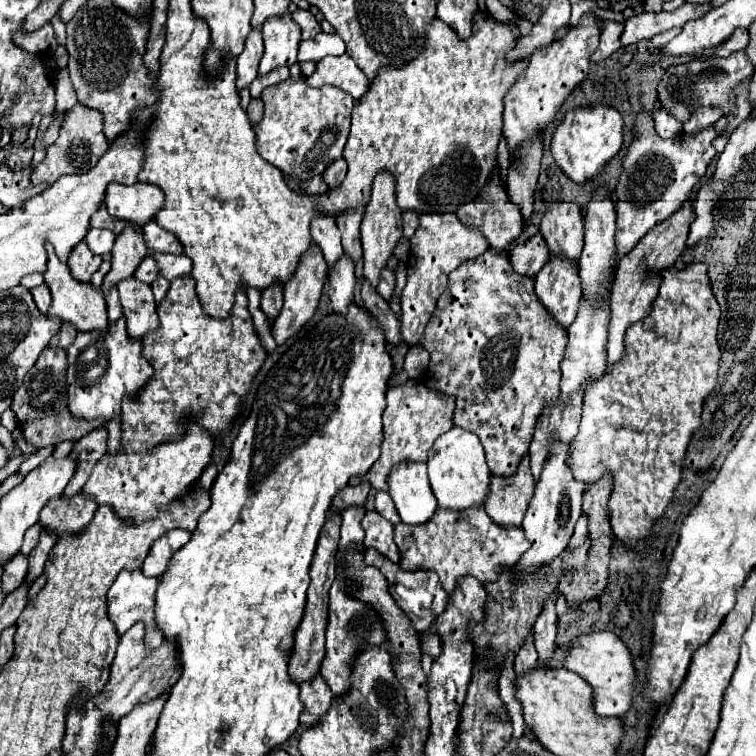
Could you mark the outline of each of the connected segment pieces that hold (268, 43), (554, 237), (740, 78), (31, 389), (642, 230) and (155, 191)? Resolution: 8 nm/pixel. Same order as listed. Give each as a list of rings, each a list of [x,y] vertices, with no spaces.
[[[289,14],[281,18],[269,18],[261,32],[265,40],[265,54],[259,64],[259,76],[267,76],[279,66],[291,66],[297,62],[301,28],[297,28]]]
[[[553,202],[541,220],[541,236],[551,256],[577,260],[583,248],[583,216],[579,206]]]
[[[745,50],[733,52],[727,58],[709,56],[703,60],[675,64],[663,74],[663,78],[659,82],[659,88],[657,88],[659,102],[679,122],[689,120],[693,116],[693,108],[697,108],[697,106],[715,106],[715,108],[721,108],[723,114],[727,116],[735,108],[737,86],[751,76],[753,76],[753,64],[749,62]]]
[[[45,348],[37,364],[27,372],[21,388],[13,394],[11,410],[19,420],[19,428],[25,440],[35,448],[55,446],[65,440],[75,442],[87,432],[97,428],[97,420],[87,422],[87,420],[75,420],[71,416],[65,400],[65,372],[67,372],[67,354],[59,348]]]
[[[639,114],[635,120],[635,130],[637,138],[629,146],[623,160],[625,172],[621,174],[617,186],[617,256],[627,254],[657,222],[669,218],[685,200],[689,200],[691,190],[717,154],[711,146],[713,138],[717,138],[713,128],[699,134],[679,134],[671,140],[663,140],[653,128],[653,118],[649,114]]]
[[[137,182],[133,186],[109,184],[105,194],[105,208],[113,218],[127,220],[131,224],[143,226],[155,218],[155,214],[163,208],[161,188],[155,184]]]

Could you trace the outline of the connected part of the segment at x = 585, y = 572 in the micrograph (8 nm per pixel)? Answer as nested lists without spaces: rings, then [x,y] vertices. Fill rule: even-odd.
[[[695,262],[681,270],[667,268],[661,272],[661,278],[663,280],[659,286],[659,296],[653,302],[651,314],[645,320],[633,324],[625,334],[625,356],[621,358],[621,362],[607,366],[605,374],[597,382],[589,384],[583,398],[583,418],[581,418],[579,434],[571,442],[569,466],[573,470],[573,476],[577,476],[577,480],[581,480],[585,486],[591,484],[583,494],[583,510],[591,518],[589,522],[591,548],[589,548],[587,566],[581,570],[573,570],[571,574],[565,574],[561,578],[559,590],[563,592],[569,610],[581,612],[583,602],[597,600],[605,592],[607,578],[609,578],[611,546],[615,538],[621,540],[625,546],[633,546],[641,538],[647,538],[653,530],[653,524],[663,516],[665,508],[673,500],[673,492],[677,490],[677,484],[681,482],[681,468],[685,464],[685,452],[689,440],[693,438],[693,432],[701,426],[701,412],[703,412],[705,398],[715,388],[719,358],[721,358],[719,344],[717,344],[717,326],[719,326],[721,310],[709,286],[707,264]]]

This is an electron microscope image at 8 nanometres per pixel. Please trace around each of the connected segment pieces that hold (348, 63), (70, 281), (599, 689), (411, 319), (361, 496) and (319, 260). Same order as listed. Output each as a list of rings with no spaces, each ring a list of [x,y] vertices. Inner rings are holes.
[[[347,54],[327,56],[325,60],[319,60],[315,72],[307,78],[307,82],[313,88],[327,86],[327,84],[337,86],[347,94],[351,94],[355,100],[359,100],[369,90],[369,80],[357,68],[355,60]]]
[[[47,244],[47,252],[49,252],[49,262],[47,262],[47,272],[43,274],[45,276],[45,284],[49,286],[51,290],[51,296],[53,296],[53,304],[51,304],[51,310],[49,310],[49,316],[53,318],[59,318],[67,324],[73,324],[73,328],[77,332],[105,332],[109,322],[107,322],[107,308],[105,308],[105,298],[101,294],[101,290],[95,290],[91,284],[81,284],[77,282],[67,264],[63,264],[57,256],[55,256],[55,250],[51,244]]]
[[[591,632],[575,640],[567,652],[563,666],[571,672],[577,672],[593,688],[593,710],[599,716],[625,716],[633,706],[633,688],[637,684],[637,672],[633,666],[633,654],[625,642],[609,632]]]
[[[421,214],[419,220],[421,224],[411,238],[411,254],[407,260],[407,284],[401,292],[401,336],[409,346],[421,342],[425,326],[433,316],[437,298],[447,286],[447,274],[459,264],[481,256],[489,248],[487,240],[473,228],[463,226],[455,214]]]
[[[367,482],[359,484],[359,486],[345,486],[333,500],[333,506],[331,510],[341,514],[345,508],[351,508],[351,506],[365,506],[365,500],[367,500],[367,494],[369,494],[371,486]]]
[[[311,244],[311,248],[301,256],[299,268],[295,270],[293,278],[283,286],[283,296],[285,296],[285,304],[281,308],[281,314],[273,320],[273,338],[279,346],[283,346],[289,338],[293,338],[317,312],[317,304],[321,298],[321,290],[323,284],[327,280],[327,262],[321,256],[321,250],[317,248],[317,244]]]

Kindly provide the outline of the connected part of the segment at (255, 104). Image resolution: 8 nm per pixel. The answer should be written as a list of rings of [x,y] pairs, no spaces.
[[[257,98],[257,100],[253,100],[253,102],[249,104],[247,114],[249,114],[249,120],[251,120],[251,122],[259,122],[259,120],[263,118],[263,112],[265,112],[265,106],[263,106],[263,100],[261,100],[261,98]]]

